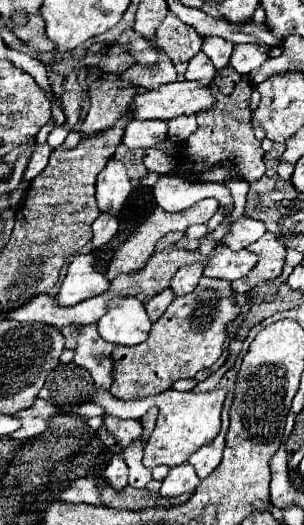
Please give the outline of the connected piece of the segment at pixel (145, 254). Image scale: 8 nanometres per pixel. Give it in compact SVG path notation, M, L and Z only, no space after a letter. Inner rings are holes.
M202 199L198 203L194 203L192 207L184 209L184 211L176 211L176 213L170 213L170 211L164 211L160 207L154 207L152 215L148 215L140 225L138 229L132 231L130 239L126 239L122 245L118 245L114 249L114 255L108 263L108 269L104 273L104 277L108 281L112 281L114 277L118 277L120 273L132 273L132 271L138 271L140 267L146 265L146 261L150 259L150 255L154 253L154 245L158 243L158 239L162 239L166 233L172 233L172 231L184 231L186 227L190 225L196 225L196 223L206 223L218 209L218 201L216 199Z

